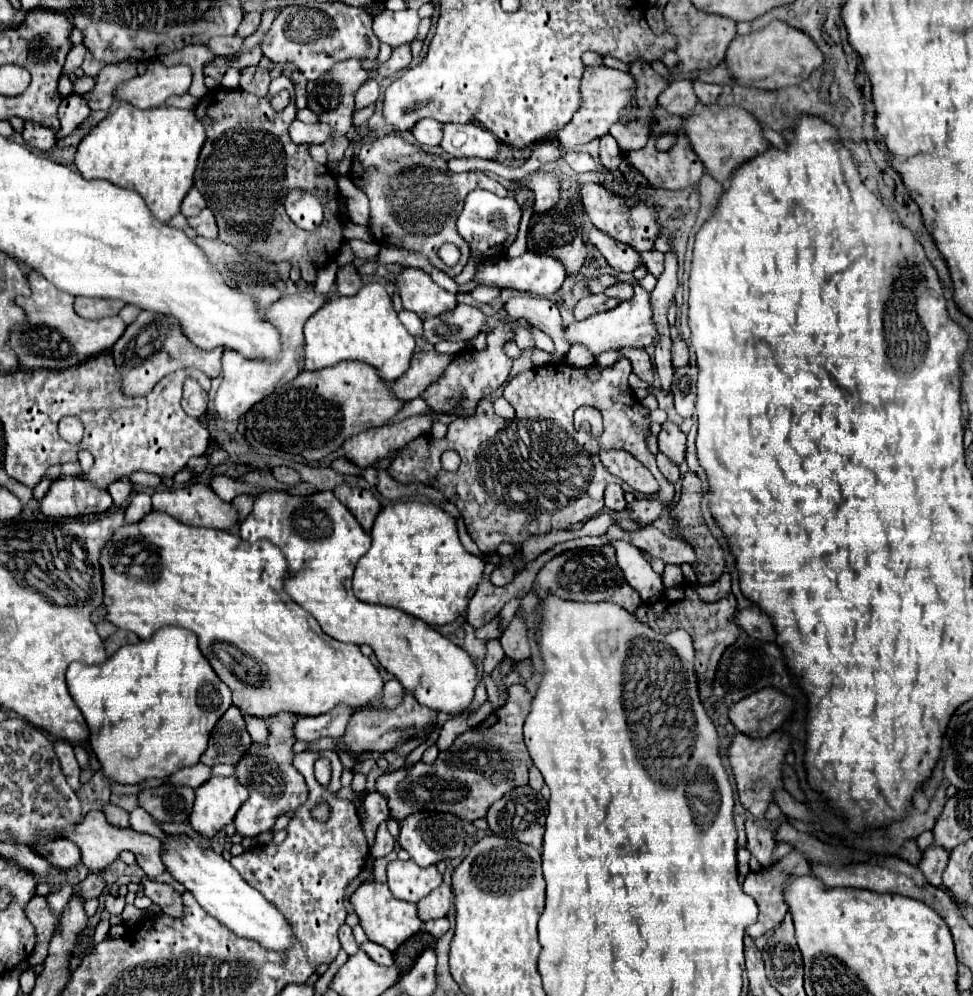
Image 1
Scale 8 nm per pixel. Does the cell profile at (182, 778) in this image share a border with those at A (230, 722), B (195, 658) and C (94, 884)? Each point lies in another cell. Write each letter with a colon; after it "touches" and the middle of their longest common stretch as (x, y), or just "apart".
A: touches (204, 763)
B: touches (184, 767)
C: apart

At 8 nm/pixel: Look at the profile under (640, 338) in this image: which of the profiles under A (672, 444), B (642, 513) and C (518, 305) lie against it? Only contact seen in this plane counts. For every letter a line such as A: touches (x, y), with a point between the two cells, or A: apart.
A: apart
B: apart
C: touches (565, 337)

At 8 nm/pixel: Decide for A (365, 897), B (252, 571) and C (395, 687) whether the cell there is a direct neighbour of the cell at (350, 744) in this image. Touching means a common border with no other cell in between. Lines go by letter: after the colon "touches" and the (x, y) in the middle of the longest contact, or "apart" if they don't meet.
A: apart
B: touches (367, 710)
C: touches (397, 706)

